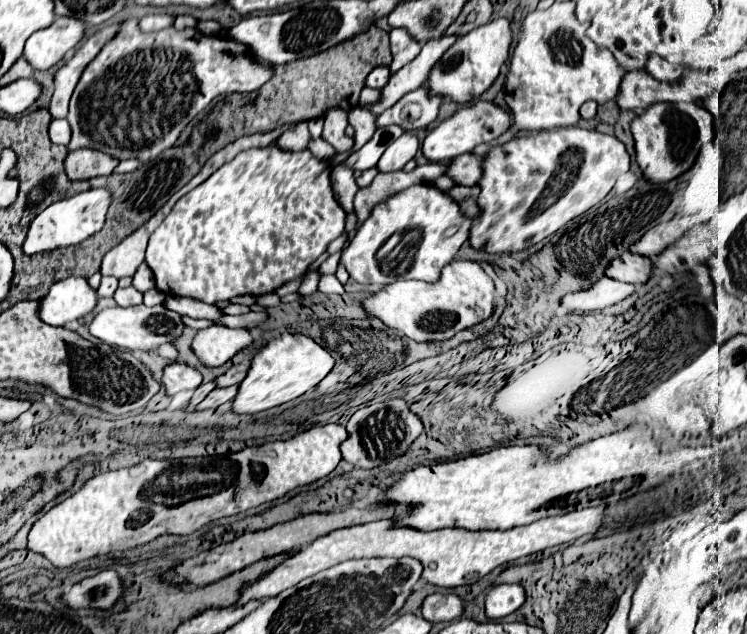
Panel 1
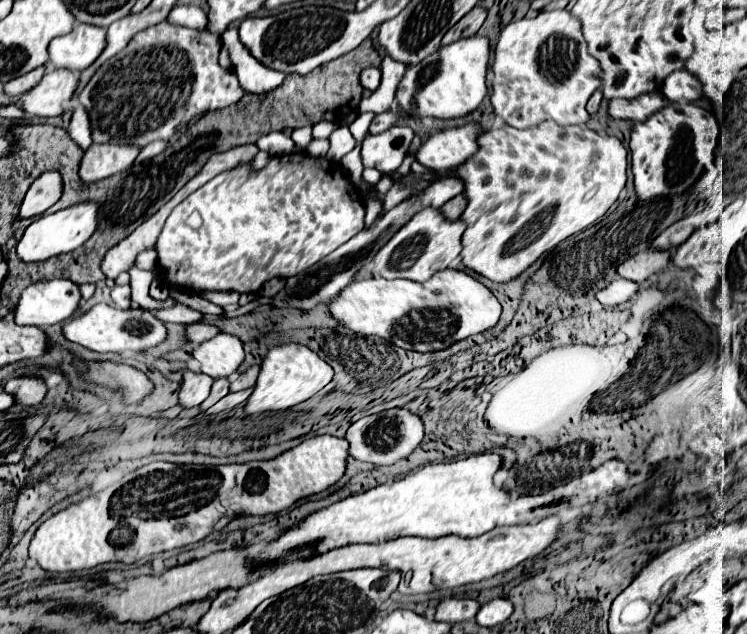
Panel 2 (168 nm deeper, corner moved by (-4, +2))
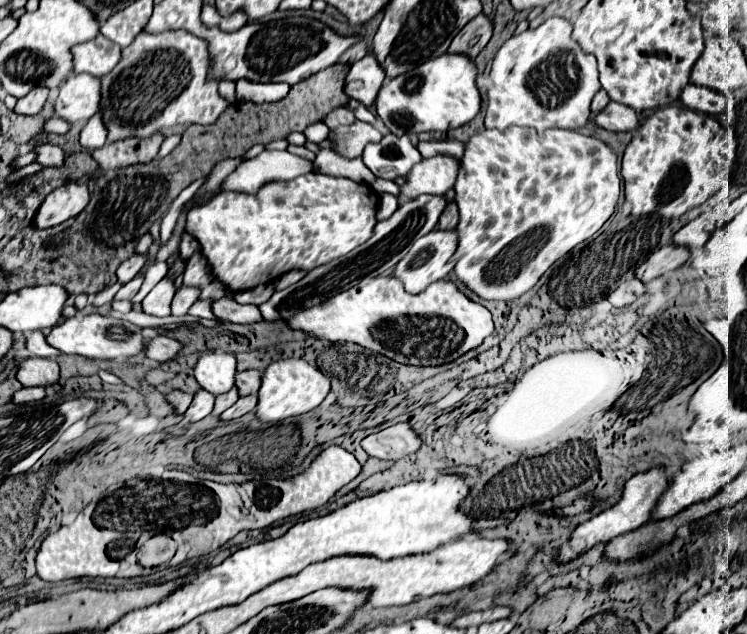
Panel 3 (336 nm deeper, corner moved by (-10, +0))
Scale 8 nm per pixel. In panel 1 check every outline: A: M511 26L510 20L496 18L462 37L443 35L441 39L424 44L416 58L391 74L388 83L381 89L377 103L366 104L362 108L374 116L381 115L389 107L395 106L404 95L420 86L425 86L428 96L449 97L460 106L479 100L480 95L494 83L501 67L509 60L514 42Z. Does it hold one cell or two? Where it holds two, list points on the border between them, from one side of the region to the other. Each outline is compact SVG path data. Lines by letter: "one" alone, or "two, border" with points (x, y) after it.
A: two, border (458, 36), (431, 67), (424, 81), (425, 85)

